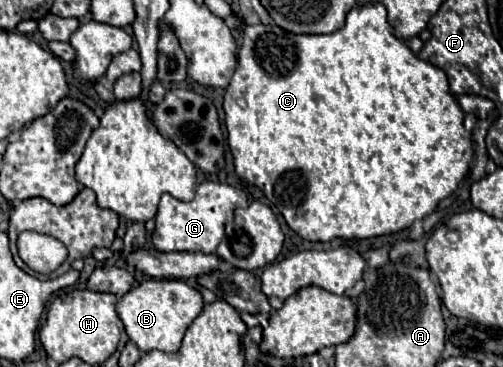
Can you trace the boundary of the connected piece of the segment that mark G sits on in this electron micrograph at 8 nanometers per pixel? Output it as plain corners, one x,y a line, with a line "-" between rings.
203,182
195,198
191,202
181,202
171,194
163,194
159,202
159,210
155,216
155,230
153,230
153,246
159,252
205,252
213,254
219,242
226,237
225,225
227,220
233,220
237,208
247,208
249,202
245,192
233,188
229,184
219,182

